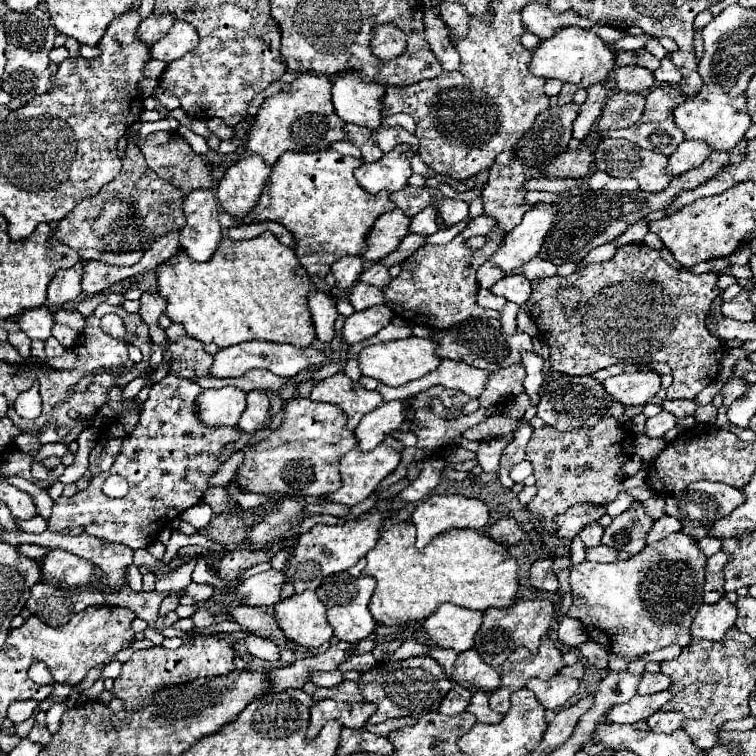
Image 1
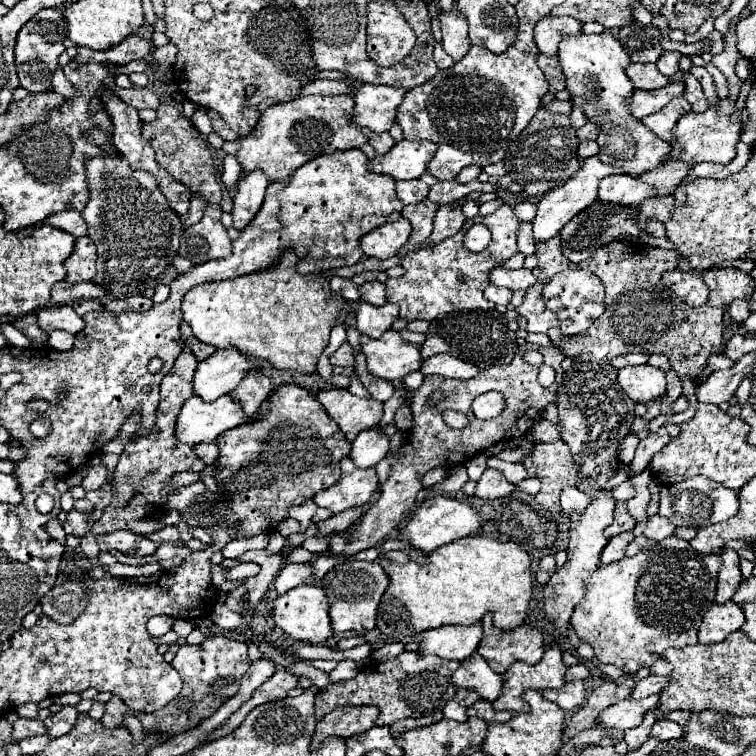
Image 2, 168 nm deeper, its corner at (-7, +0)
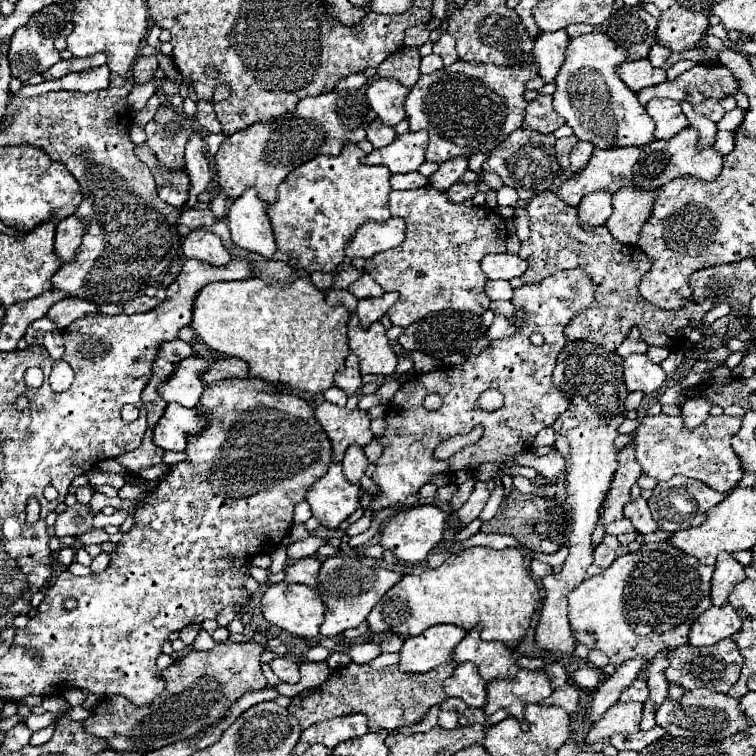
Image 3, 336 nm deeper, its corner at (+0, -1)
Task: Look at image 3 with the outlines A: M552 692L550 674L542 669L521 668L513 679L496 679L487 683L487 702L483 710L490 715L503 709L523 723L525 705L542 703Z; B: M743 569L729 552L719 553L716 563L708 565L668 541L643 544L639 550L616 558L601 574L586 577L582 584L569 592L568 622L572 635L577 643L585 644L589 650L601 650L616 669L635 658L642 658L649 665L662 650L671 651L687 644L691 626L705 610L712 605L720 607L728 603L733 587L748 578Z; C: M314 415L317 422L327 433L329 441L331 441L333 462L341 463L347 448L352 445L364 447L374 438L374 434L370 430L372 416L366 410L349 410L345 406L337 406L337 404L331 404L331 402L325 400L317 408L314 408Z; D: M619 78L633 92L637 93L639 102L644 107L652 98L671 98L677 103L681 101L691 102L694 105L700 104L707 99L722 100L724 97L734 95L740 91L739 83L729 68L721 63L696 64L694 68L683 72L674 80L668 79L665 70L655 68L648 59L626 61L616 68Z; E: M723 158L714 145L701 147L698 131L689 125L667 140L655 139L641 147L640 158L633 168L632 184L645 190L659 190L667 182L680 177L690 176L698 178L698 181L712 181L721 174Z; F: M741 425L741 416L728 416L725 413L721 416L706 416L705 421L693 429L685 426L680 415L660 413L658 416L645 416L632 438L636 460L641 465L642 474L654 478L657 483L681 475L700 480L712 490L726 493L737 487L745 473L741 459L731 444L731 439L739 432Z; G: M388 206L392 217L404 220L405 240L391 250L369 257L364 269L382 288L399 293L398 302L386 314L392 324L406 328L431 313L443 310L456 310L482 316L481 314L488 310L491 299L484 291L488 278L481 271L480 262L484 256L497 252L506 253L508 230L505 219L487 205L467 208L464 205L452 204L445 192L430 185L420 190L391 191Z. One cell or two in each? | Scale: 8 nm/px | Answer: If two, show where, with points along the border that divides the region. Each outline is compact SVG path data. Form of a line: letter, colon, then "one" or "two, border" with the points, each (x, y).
A: one
B: two, border (714, 565), (709, 586), (712, 604)
C: one
D: two, border (668, 79), (645, 87), (637, 93)
E: one
F: one
G: one

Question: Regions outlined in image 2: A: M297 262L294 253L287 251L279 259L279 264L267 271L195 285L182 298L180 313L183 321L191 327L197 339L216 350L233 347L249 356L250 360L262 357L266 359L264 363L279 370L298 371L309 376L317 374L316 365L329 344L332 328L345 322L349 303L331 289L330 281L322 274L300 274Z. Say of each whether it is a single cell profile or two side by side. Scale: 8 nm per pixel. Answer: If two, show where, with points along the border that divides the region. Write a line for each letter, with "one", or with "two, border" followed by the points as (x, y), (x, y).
A: one

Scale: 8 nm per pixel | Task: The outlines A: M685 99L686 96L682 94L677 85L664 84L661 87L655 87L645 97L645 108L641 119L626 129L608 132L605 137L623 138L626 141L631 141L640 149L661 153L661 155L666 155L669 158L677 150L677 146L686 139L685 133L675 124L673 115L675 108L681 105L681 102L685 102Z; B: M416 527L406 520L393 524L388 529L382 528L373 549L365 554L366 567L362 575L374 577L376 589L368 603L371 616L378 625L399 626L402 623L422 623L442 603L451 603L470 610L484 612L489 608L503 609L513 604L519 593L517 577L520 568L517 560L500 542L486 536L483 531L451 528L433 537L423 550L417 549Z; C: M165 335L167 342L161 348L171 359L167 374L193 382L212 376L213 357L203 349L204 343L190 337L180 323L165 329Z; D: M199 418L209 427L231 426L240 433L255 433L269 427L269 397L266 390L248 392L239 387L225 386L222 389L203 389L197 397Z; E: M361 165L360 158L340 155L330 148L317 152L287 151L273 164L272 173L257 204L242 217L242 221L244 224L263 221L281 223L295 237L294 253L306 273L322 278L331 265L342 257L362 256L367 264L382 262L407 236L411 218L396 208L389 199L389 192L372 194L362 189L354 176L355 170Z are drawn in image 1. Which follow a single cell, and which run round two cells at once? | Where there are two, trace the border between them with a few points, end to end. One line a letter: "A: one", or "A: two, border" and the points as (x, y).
A: one
B: one
C: one
D: two, border (247, 392), (245, 397), (246, 406), (240, 414), (236, 426)
E: two, border (395, 208), (386, 211), (372, 225), (367, 235), (366, 249), (362, 255)

